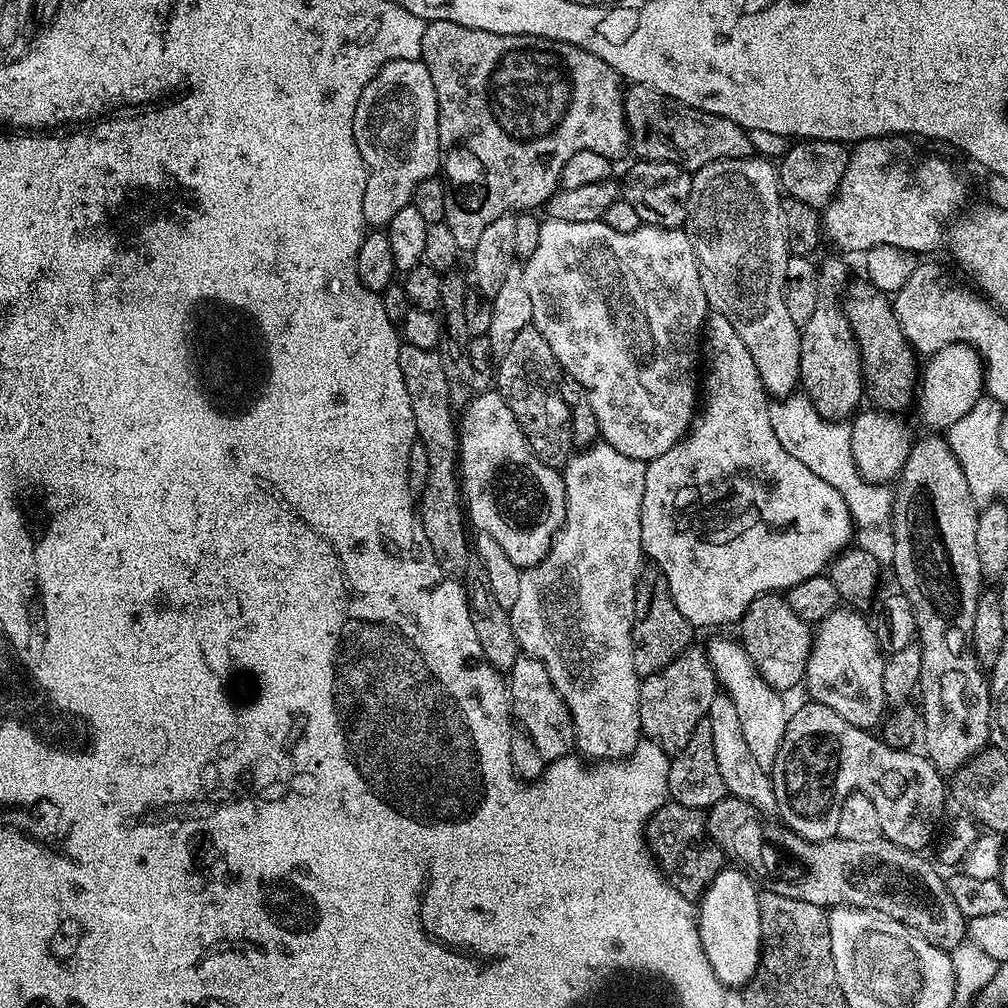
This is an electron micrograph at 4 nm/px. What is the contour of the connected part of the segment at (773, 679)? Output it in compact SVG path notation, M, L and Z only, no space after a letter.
M765 594L754 598L754 602L750 602L744 617L738 621L739 628L739 643L744 645L746 654L756 663L756 668L760 671L761 678L768 685L777 690L785 690L784 688L792 688L796 683L799 685L803 681L806 662L812 649L814 632L805 620L798 618L798 614L794 614L794 610L790 610L787 599L783 595Z

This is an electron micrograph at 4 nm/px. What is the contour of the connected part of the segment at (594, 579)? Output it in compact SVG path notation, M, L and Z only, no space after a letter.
M597 442L590 448L577 451L569 456L567 464L562 469L564 489L566 490L566 518L542 562L538 562L532 568L521 571L518 582L518 598L510 609L508 617L514 630L514 638L520 645L523 655L533 656L550 674L552 688L562 698L562 702L568 708L572 716L572 725L576 731L575 747L581 757L592 762L602 760L623 760L636 749L636 745L642 739L640 730L640 677L634 670L634 654L632 653L632 623L634 622L634 610L636 609L636 587L640 581L640 573L646 567L646 557L642 546L642 522L640 511L642 510L642 490L646 490L647 463L634 458L626 458L626 454L618 454L614 446Z

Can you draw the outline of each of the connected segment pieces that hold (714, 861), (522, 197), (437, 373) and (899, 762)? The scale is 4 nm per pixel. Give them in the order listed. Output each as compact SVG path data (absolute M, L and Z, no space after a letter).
M669 799L668 803L663 804L648 820L646 839L656 863L659 864L661 872L664 873L665 880L670 886L674 886L674 890L678 890L678 894L682 894L682 898L687 900L699 901L713 878L717 876L721 868L725 867L726 852L708 835L705 813L701 809L682 806Z
M433 20L424 25L420 59L430 70L438 102L442 176L446 181L444 223L450 226L461 250L478 246L478 238L494 218L547 205L560 188L562 166L578 150L594 150L613 162L629 151L622 77L602 58L578 46L541 36L490 34L490 30L474 30L458 26L458 22Z
M401 343L400 353L398 354L398 362L402 368L402 378L406 382L406 394L410 396L410 410L414 410L414 426L416 427L416 439L422 446L426 446L426 459L430 462L430 475L426 478L426 490L422 490L422 494L418 498L418 511L420 513L420 521L422 522L422 530L426 530L426 542L430 542L430 550L434 550L434 558L438 562L438 566L442 566L442 570L448 576L460 578L468 572L468 562L470 559L470 534L464 530L466 528L466 512L462 507L462 485L458 479L458 457L460 455L460 441L458 439L458 422L454 415L454 409L450 402L450 390L446 386L446 373L442 370L442 362L440 361L440 353L436 350L418 350L418 346L410 346Z
M815 702L807 703L789 715L778 758L770 769L778 816L803 840L830 840L837 835L838 818L847 796L852 792L861 792L874 802L874 807L878 810L883 839L912 852L924 850L944 816L946 780L936 769L936 765L927 755L920 753L919 756L916 750L894 749L884 744L879 735L846 722L846 718L834 714L834 710L826 706Z

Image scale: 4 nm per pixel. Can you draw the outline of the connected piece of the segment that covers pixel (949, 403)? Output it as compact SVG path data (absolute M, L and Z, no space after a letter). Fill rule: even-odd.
M960 341L929 357L922 372L916 395L916 407L923 422L932 430L946 430L965 417L984 396L986 369L981 353L971 343Z

